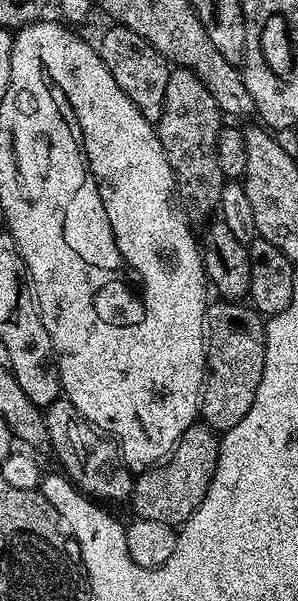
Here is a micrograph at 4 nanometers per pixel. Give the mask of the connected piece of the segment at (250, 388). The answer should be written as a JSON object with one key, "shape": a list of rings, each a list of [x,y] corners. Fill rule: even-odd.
{"shape":[[[215,302],[206,308],[210,329],[215,333],[212,350],[214,375],[210,381],[210,395],[203,399],[200,419],[214,428],[215,432],[224,433],[239,423],[248,409],[252,409],[260,377],[264,373],[266,340],[263,336],[266,334],[266,324],[263,316],[245,302]]]}

